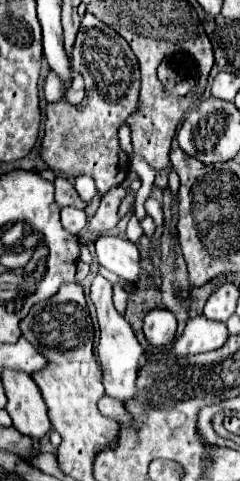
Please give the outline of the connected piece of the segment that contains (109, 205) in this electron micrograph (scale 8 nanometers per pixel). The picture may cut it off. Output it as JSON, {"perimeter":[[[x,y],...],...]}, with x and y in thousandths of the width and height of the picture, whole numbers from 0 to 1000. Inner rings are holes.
{"perimeter":[[[492,387],[492,391],[467,391],[458,399],[442,399],[425,407],[425,420],[417,420],[417,432],[400,441],[400,449],[367,462],[367,478],[383,486],[442,486],[450,478],[467,478],[483,466],[492,466],[492,428],[517,412],[525,395],[517,387]]]}

